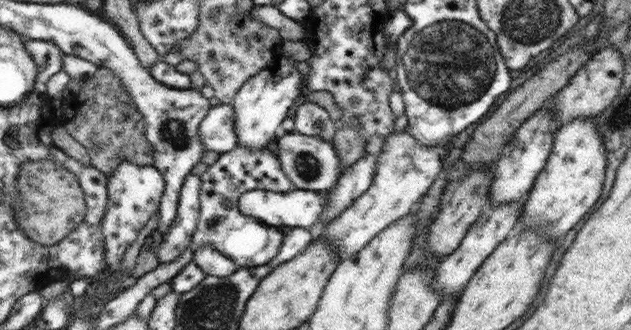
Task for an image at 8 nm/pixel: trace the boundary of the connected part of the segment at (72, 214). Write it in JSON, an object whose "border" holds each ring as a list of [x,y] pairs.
{"border":[[[31,160],[20,167],[18,176],[21,205],[17,218],[24,235],[44,246],[57,245],[84,222],[88,209],[85,193],[78,176],[68,168],[54,160]]]}

